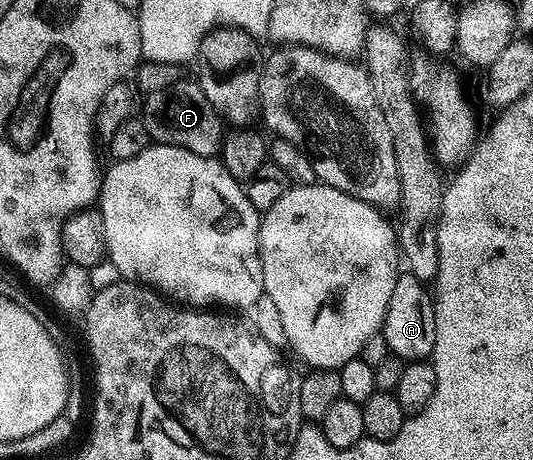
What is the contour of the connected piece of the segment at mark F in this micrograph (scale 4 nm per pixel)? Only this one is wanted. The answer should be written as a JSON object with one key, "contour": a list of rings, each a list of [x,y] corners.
{"contour":[[[182,82],[167,86],[167,90],[148,93],[143,100],[143,119],[150,141],[179,146],[191,154],[216,157],[222,148],[223,121],[207,102],[203,90],[195,82]]]}

